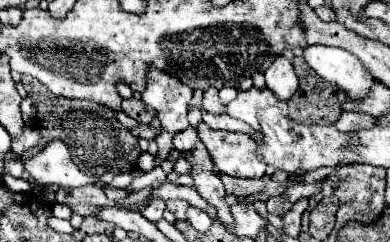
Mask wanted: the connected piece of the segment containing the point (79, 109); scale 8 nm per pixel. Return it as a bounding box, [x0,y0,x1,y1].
[21,76,141,176]

